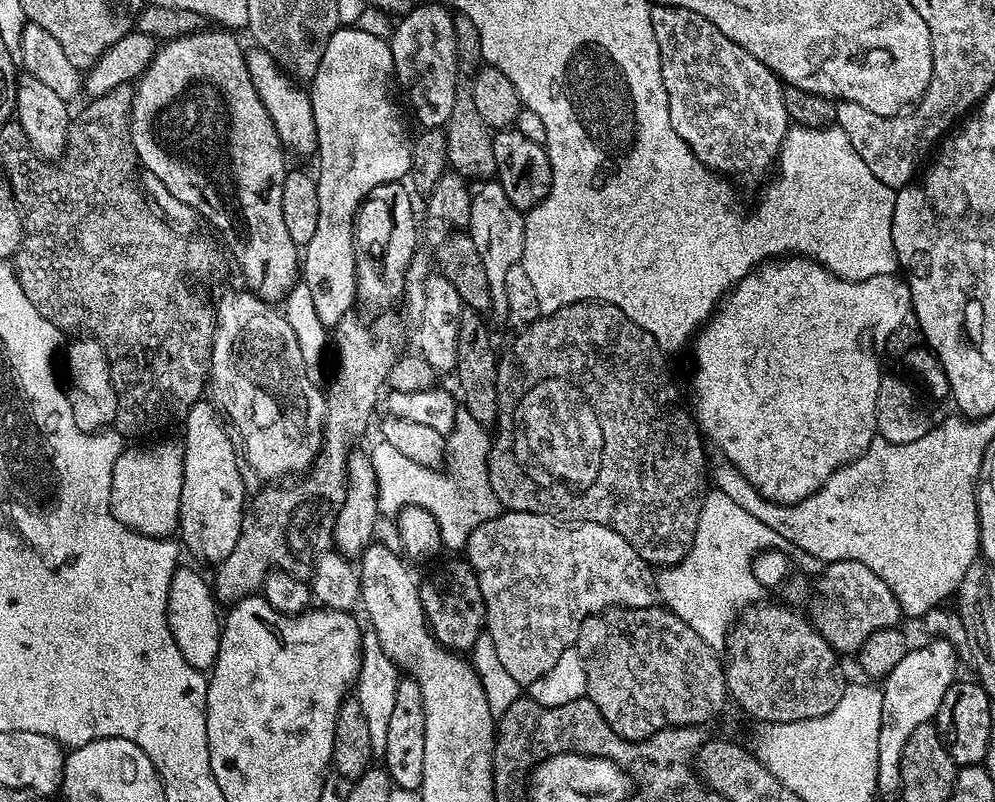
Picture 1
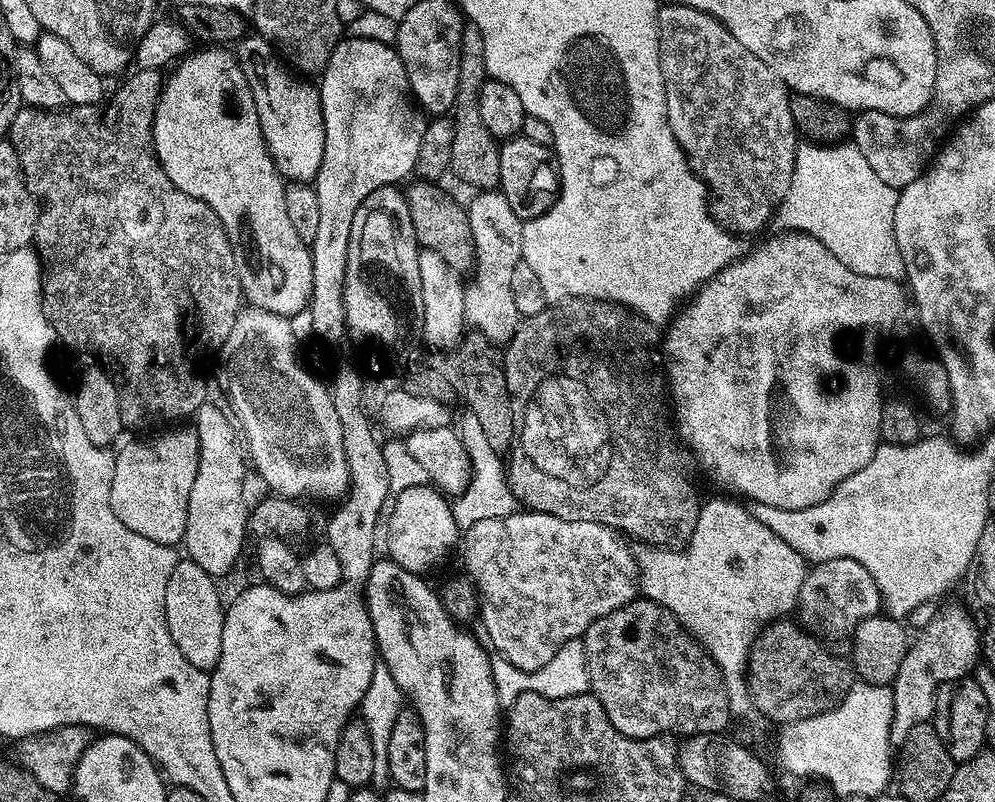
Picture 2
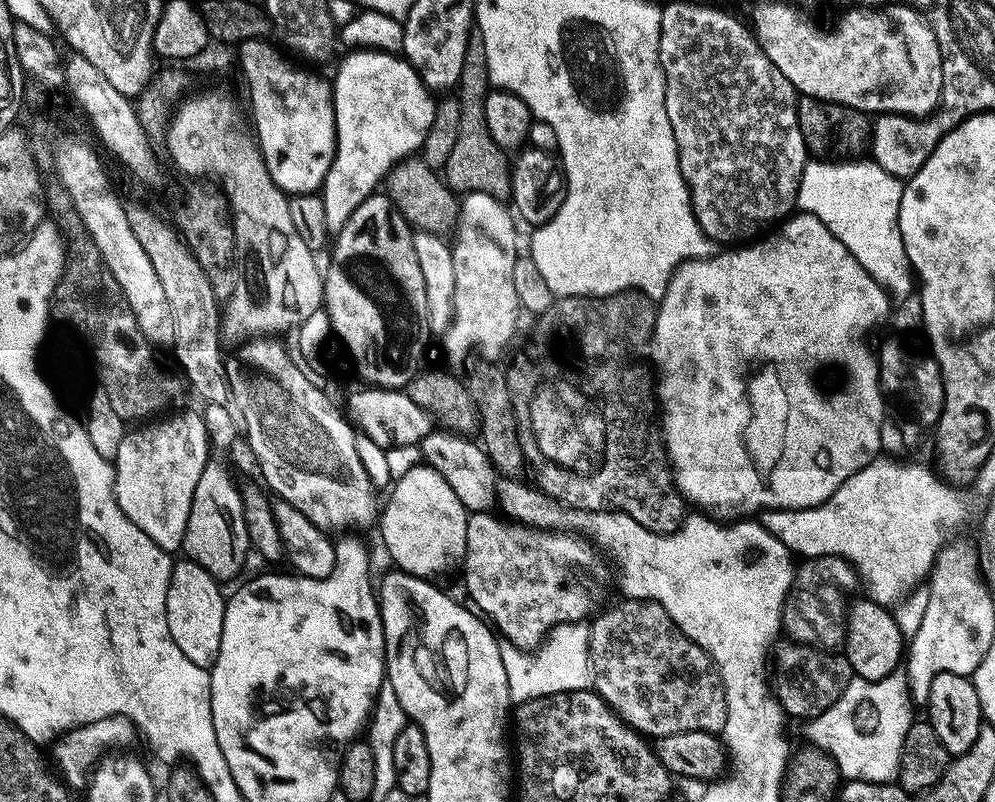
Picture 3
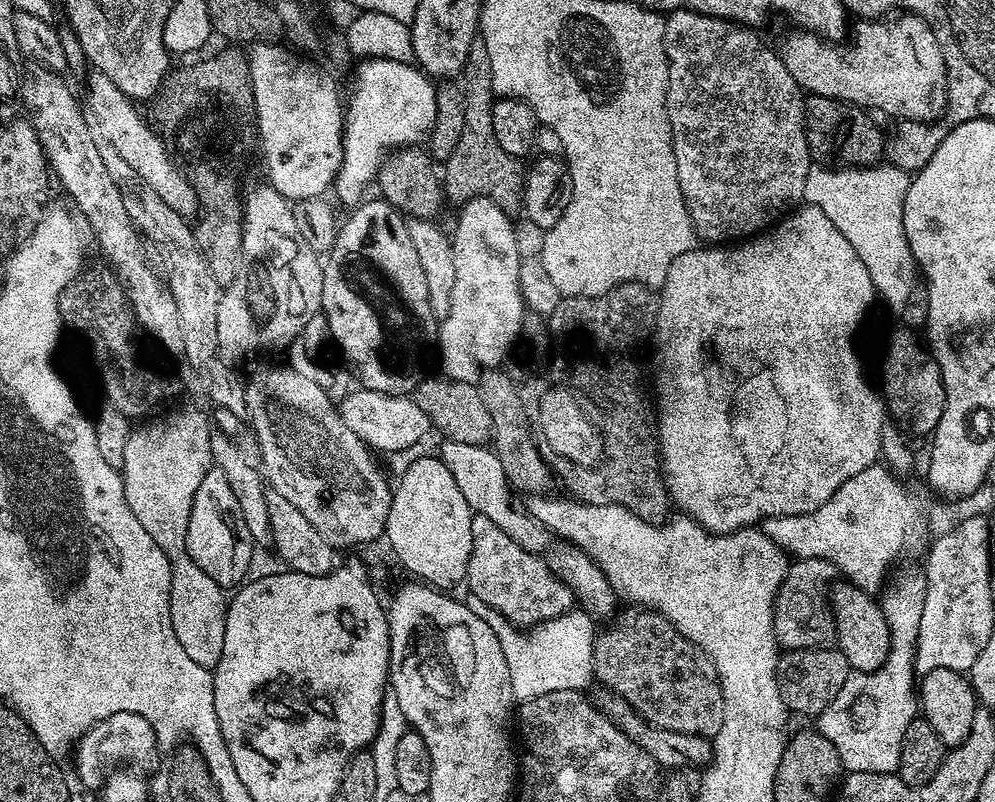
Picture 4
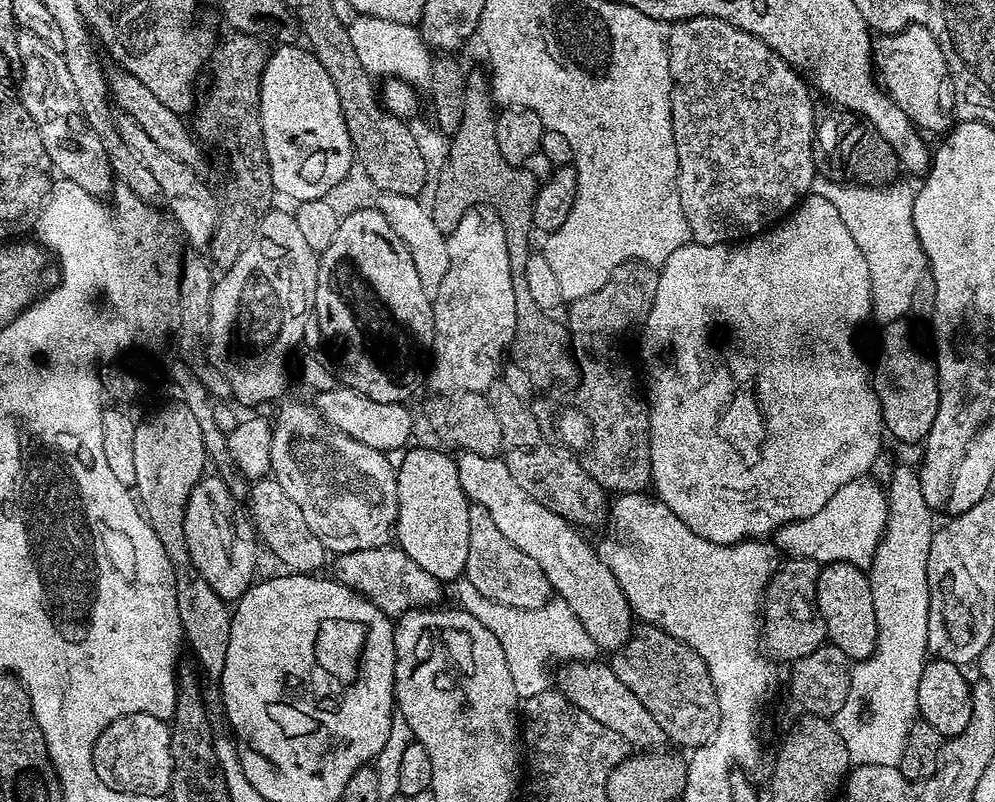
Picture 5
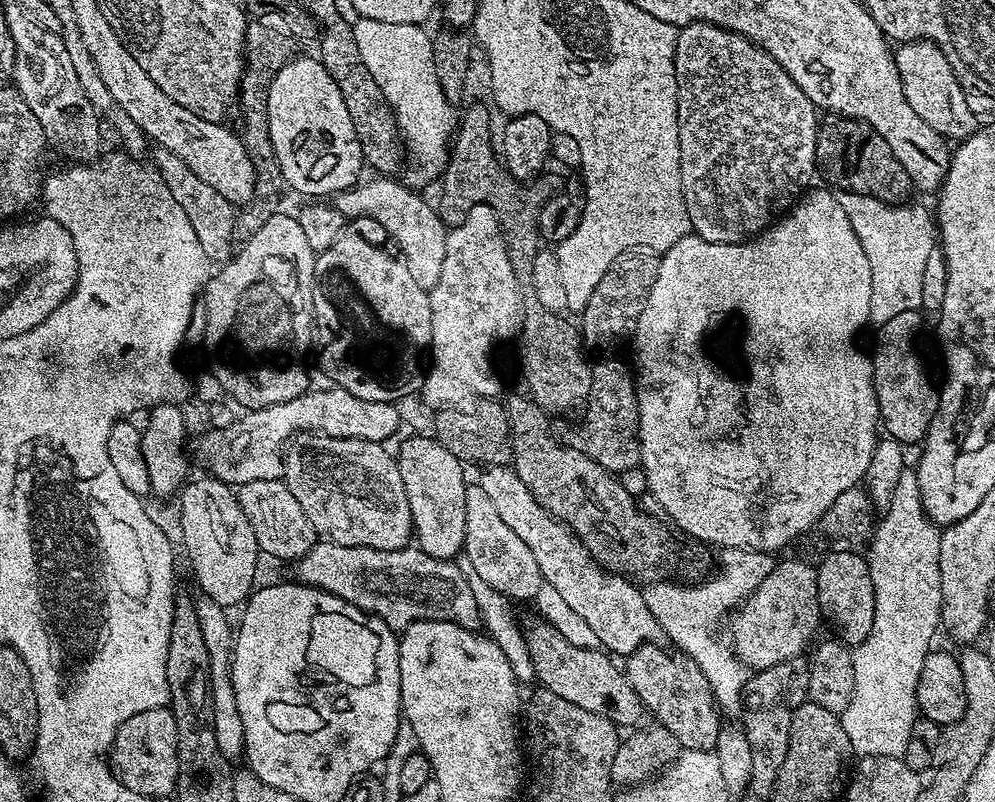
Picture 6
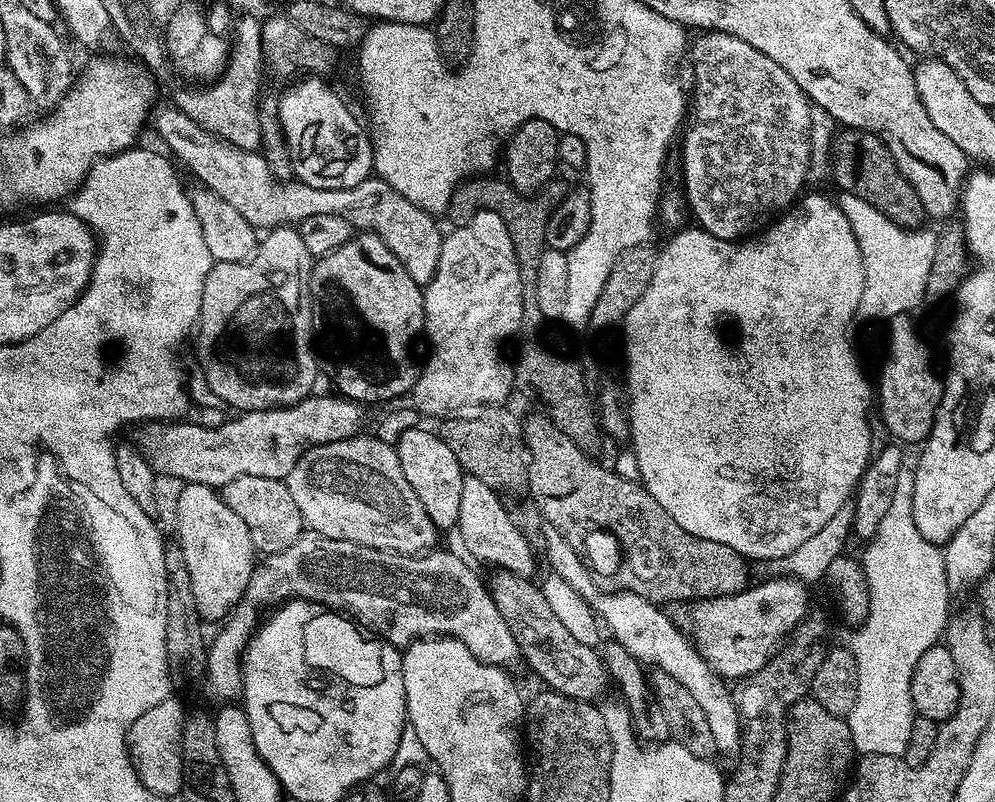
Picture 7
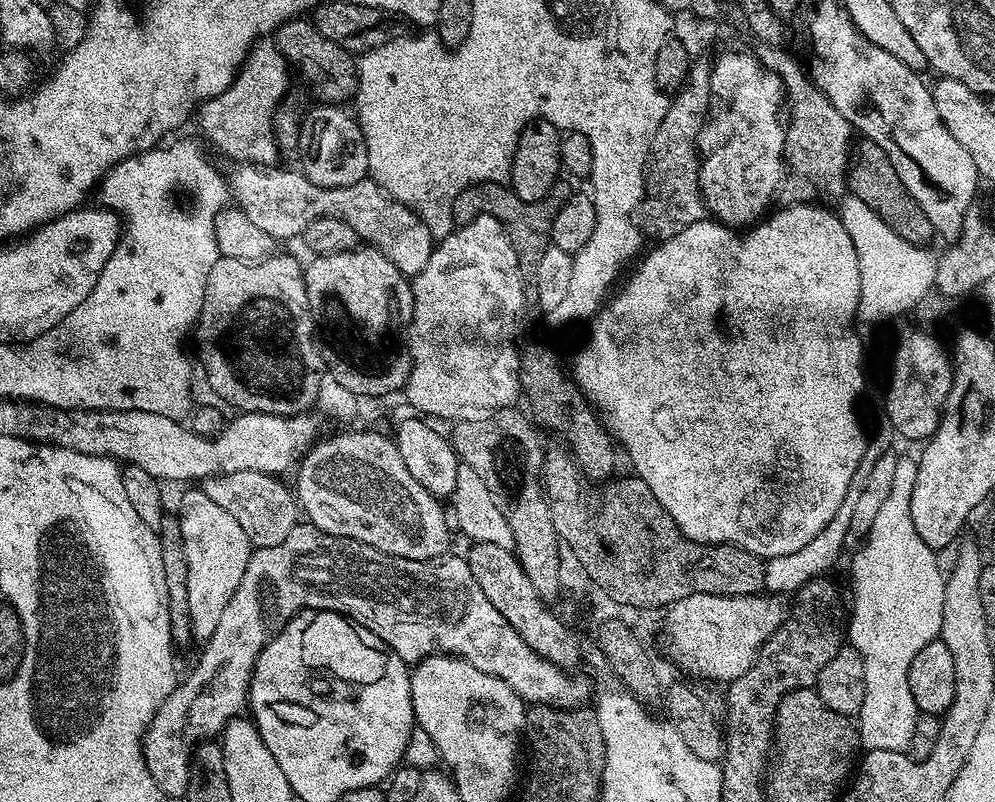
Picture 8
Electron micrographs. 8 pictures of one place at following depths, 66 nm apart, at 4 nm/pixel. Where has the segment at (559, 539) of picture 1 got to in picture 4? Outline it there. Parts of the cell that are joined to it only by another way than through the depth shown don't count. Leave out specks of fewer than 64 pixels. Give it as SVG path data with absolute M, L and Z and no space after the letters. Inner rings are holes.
M473 515L473 549L470 551L469 568L466 577L466 587L473 596L482 598L488 608L495 612L501 612L511 624L521 630L531 630L538 624L545 624L559 616L565 616L567 612L573 611L574 597L572 592L565 586L564 581L556 575L553 565L543 560L543 555L535 551L523 548L517 540L510 538L490 518L481 515Z

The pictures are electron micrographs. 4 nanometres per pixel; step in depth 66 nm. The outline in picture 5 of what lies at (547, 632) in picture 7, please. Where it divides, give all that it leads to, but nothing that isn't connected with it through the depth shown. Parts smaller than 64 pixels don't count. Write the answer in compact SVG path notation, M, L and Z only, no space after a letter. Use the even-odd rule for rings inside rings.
M593 658L565 663L561 667L564 669L557 676L555 673L555 687L563 696L570 698L570 702L574 702L574 706L586 710L586 714L590 714L590 718L602 722L602 726L610 726L610 730L614 730L614 734L622 734L624 741L633 749L663 749L669 743L669 738L662 730L662 726L658 726L658 722L646 710L646 706L642 706L642 702L638 702L638 694L634 694L634 690L630 690L630 686L626 686L626 682L622 682L622 678L618 678L618 674L614 674L611 663L599 664L598 661L599 659Z

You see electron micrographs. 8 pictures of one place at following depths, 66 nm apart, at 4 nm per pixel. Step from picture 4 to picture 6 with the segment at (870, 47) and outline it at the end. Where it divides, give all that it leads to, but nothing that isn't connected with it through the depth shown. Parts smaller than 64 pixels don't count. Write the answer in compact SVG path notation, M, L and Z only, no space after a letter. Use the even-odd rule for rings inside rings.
M909 40L901 43L895 49L894 55L906 102L910 102L914 114L918 114L918 118L922 118L926 126L930 126L938 135L952 142L967 140L977 131L978 117L968 109L968 103L962 94L962 86L950 62L946 62L946 54L942 54L942 50L938 50L934 42Z

